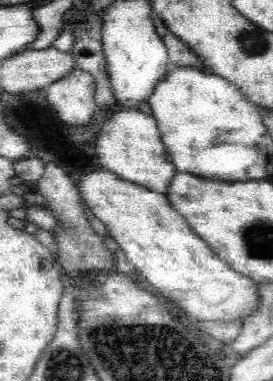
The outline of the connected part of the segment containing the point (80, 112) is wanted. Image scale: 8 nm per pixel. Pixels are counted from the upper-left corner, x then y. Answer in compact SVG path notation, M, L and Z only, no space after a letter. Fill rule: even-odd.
M77 66L68 73L61 80L57 80L49 85L49 88L47 88L47 98L55 106L59 116L65 118L67 124L87 124L91 116L95 116L97 113L97 106L94 100L94 93L96 92L94 79L89 71L80 69Z

